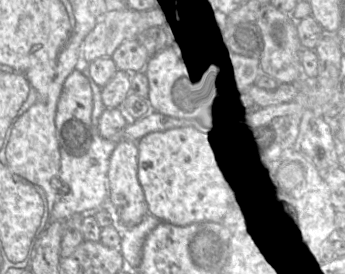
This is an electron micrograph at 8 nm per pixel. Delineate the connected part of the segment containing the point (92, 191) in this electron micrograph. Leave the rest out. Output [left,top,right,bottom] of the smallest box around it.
[51,46,118,221]

